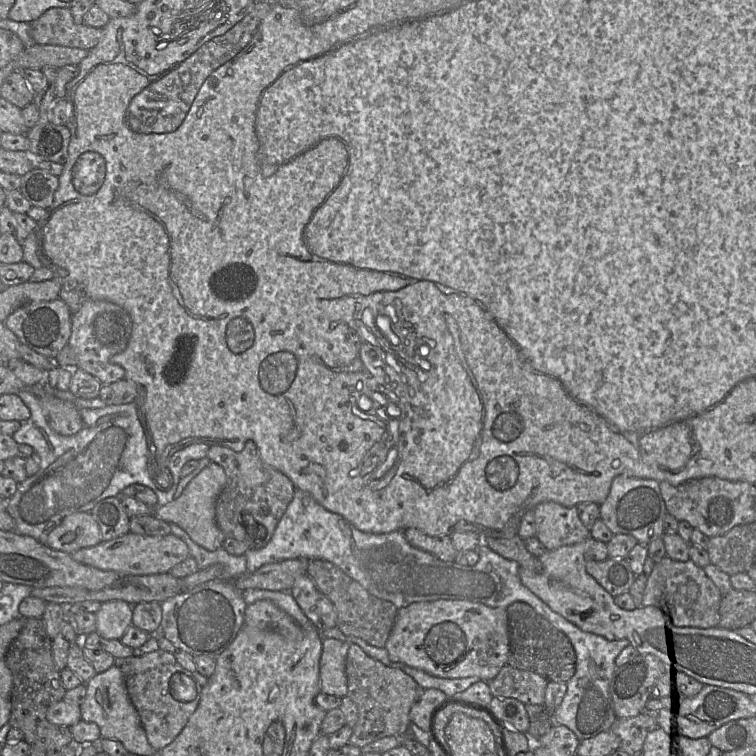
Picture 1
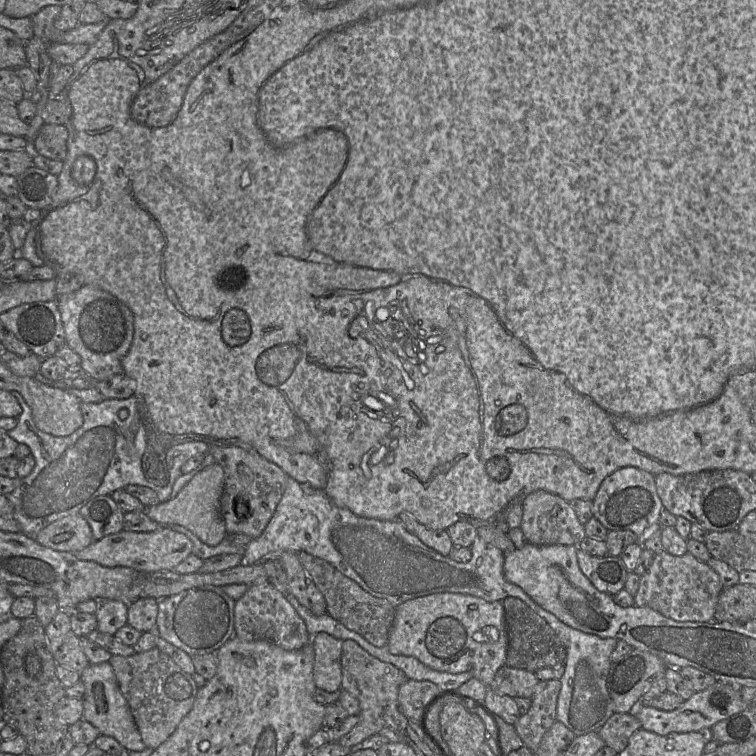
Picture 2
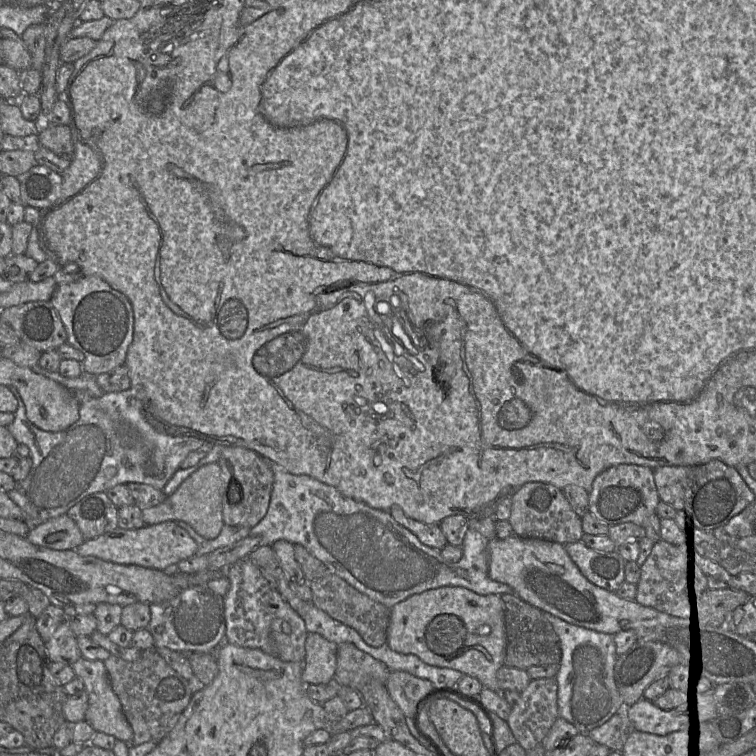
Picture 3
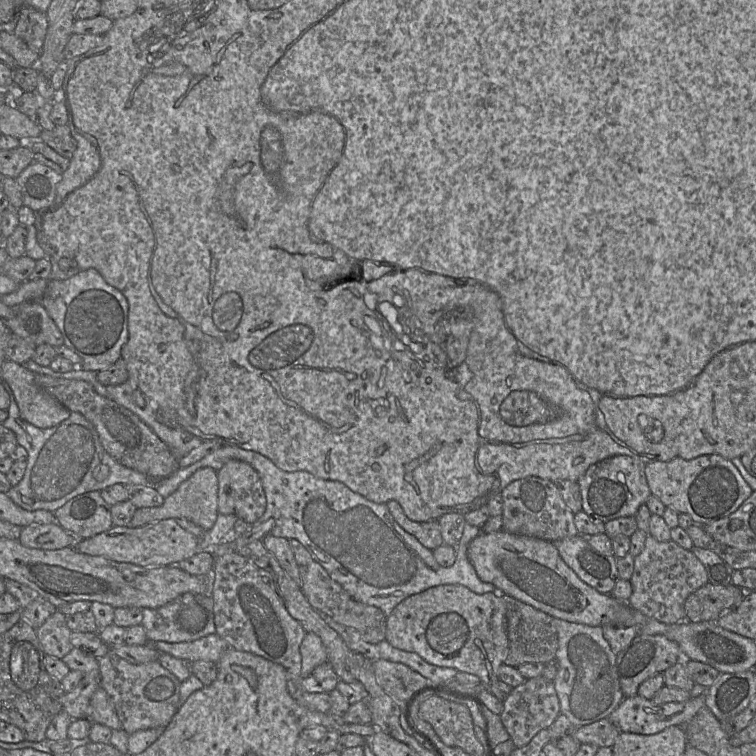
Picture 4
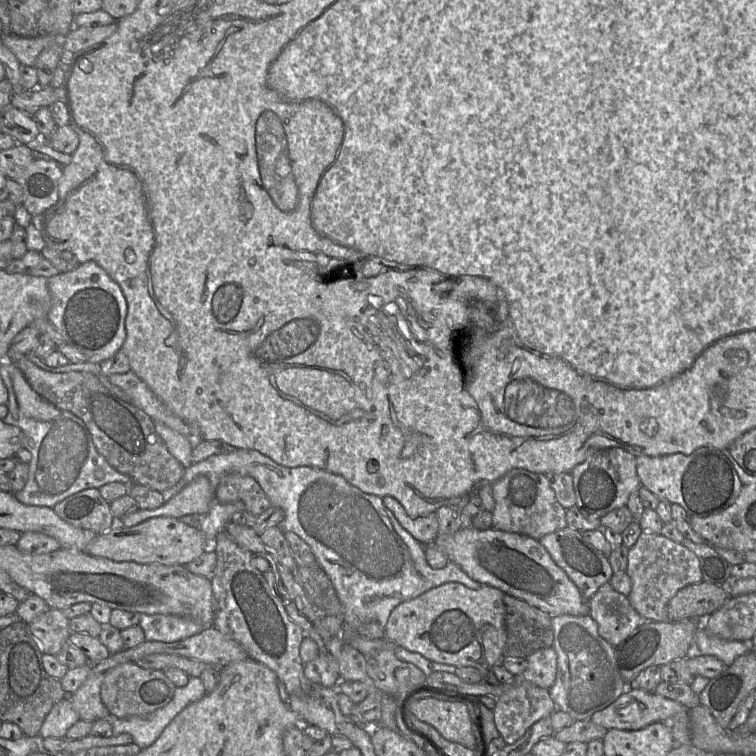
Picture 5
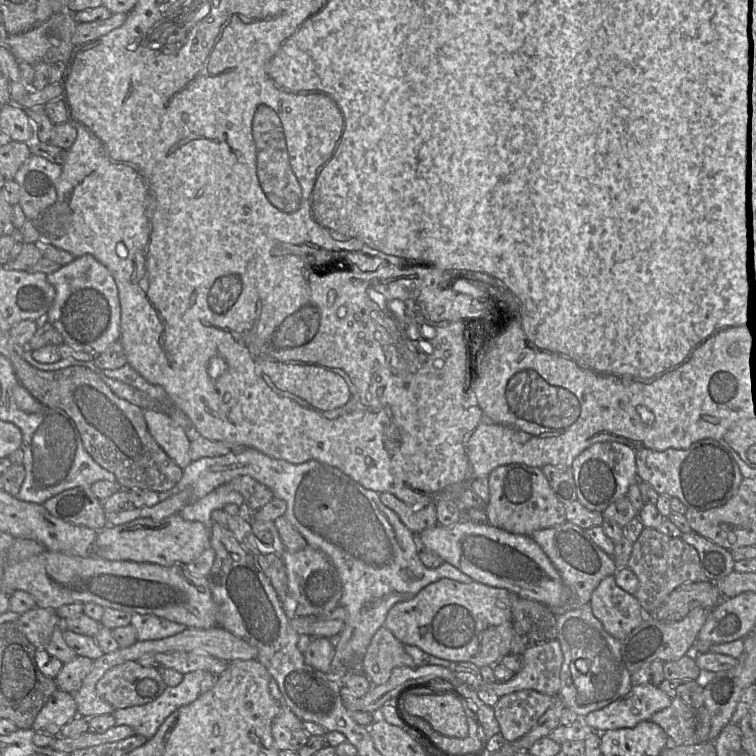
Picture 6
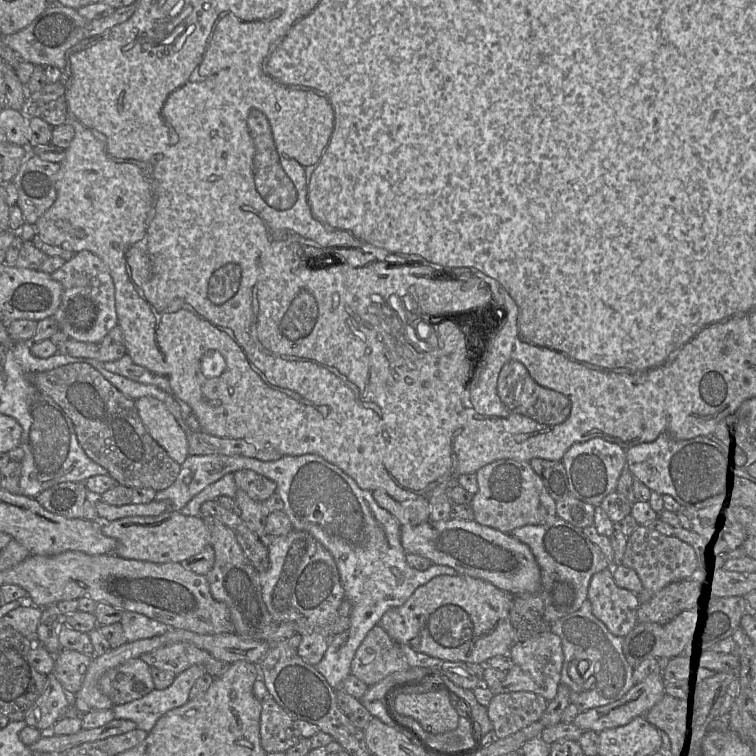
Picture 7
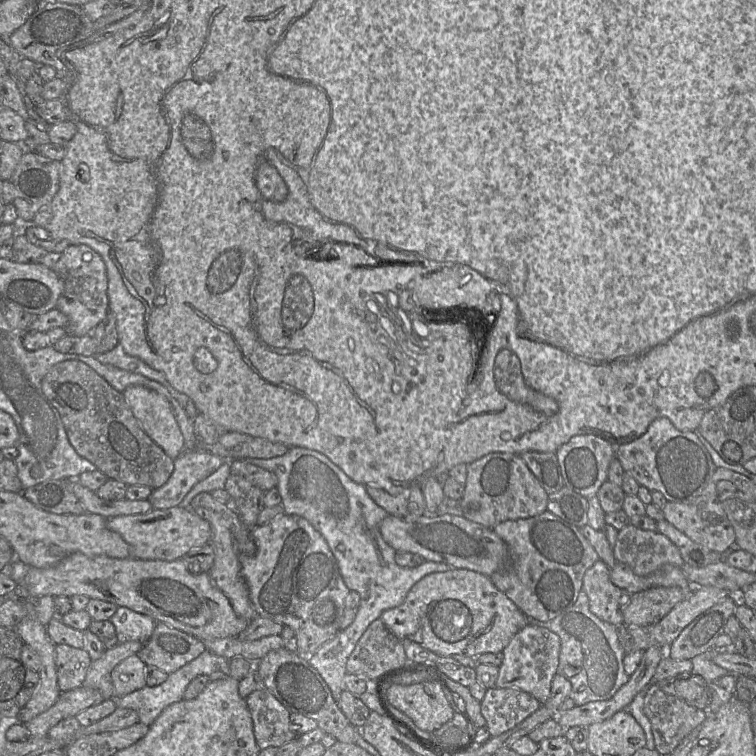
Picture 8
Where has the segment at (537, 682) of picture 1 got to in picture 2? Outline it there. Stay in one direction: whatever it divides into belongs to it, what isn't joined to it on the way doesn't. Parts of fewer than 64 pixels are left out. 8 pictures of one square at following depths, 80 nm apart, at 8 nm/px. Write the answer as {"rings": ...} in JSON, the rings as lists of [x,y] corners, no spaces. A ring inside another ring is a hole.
{"rings":[[[504,665],[488,687],[501,695],[531,699],[538,682],[535,673]]]}

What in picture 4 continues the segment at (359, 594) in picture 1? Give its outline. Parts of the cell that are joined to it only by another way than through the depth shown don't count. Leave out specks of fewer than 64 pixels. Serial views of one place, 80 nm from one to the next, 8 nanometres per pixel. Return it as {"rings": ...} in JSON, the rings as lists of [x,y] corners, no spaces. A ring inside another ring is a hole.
{"rings":[[[289,539],[289,544],[299,569],[301,590],[310,605],[318,612],[331,617],[335,622],[352,627],[359,632],[362,639],[376,644],[385,640],[387,617],[377,607],[365,605],[354,600],[340,584],[335,582],[327,571],[312,557],[310,552],[296,539]]]}

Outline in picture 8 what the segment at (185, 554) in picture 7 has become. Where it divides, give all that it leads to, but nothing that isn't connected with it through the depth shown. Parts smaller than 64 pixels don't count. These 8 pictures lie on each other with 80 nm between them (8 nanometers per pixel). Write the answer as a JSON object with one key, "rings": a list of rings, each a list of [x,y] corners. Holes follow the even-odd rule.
{"rings":[[[176,506],[152,509],[145,514],[122,515],[107,519],[108,529],[118,533],[129,545],[130,557],[143,560],[173,561],[184,557],[191,549],[210,543],[210,524],[191,509]]]}

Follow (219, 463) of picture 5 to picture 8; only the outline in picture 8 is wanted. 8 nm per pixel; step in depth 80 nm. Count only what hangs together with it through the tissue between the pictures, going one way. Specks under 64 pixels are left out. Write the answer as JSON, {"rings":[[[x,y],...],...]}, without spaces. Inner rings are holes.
{"rings":[[[297,446],[297,447],[290,447],[290,449],[282,456],[277,456],[277,457],[268,458],[268,459],[252,458],[252,459],[242,459],[242,460],[246,460],[246,461],[258,466],[258,467],[272,471],[277,475],[277,477],[278,477],[277,488],[278,488],[279,493],[281,495],[281,505],[284,508],[285,514],[296,515],[296,516],[299,516],[299,517],[306,519],[324,537],[324,539],[326,540],[330,550],[332,551],[332,553],[334,554],[334,556],[336,558],[336,561],[337,561],[337,564],[339,567],[339,571],[340,571],[340,574],[342,576],[344,583],[346,584],[346,586],[348,587],[349,590],[356,591],[360,595],[360,605],[359,605],[357,614],[354,618],[354,621],[350,624],[350,626],[344,630],[339,630],[339,632],[334,637],[332,637],[329,641],[325,642],[313,655],[311,655],[307,659],[308,663],[315,670],[317,670],[317,672],[320,674],[320,676],[326,682],[326,684],[328,685],[334,699],[336,701],[338,701],[341,692],[343,690],[346,690],[345,685],[344,685],[344,676],[347,674],[346,663],[347,663],[348,657],[352,653],[352,651],[355,648],[358,640],[363,635],[363,633],[367,629],[367,627],[371,624],[371,622],[378,619],[381,616],[382,612],[384,612],[385,610],[397,607],[400,604],[402,604],[404,602],[409,590],[412,588],[412,586],[417,581],[419,581],[421,578],[423,578],[424,576],[426,576],[430,573],[433,573],[433,572],[446,572],[446,571],[453,569],[453,568],[450,567],[449,565],[445,564],[445,563],[433,562],[433,561],[427,561],[427,560],[424,560],[419,566],[412,567],[412,568],[404,568],[404,567],[399,566],[395,562],[396,551],[389,544],[387,544],[384,541],[384,539],[381,536],[381,533],[379,531],[380,523],[389,514],[382,507],[377,505],[374,502],[374,500],[368,495],[368,493],[366,491],[366,486],[352,481],[342,471],[342,469],[340,469],[336,464],[334,464],[324,454],[322,454],[316,450],[313,450],[313,449]],[[201,450],[186,451],[174,459],[174,470],[169,480],[161,487],[153,489],[148,501],[154,509],[168,509],[180,506],[185,496],[200,481],[214,473],[226,460]]]}

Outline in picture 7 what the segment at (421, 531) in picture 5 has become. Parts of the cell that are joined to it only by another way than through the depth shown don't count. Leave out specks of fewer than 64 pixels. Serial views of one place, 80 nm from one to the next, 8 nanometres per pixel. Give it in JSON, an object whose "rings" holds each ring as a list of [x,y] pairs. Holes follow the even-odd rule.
{"rings":[[[382,489],[372,491],[377,504],[391,513],[401,525],[420,525],[430,520],[430,506],[427,499],[399,502]]]}

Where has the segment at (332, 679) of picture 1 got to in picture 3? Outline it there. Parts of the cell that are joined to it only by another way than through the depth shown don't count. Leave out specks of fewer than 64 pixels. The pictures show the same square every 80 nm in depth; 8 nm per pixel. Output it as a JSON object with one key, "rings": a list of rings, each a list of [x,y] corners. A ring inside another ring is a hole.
{"rings":[[[308,633],[301,679],[305,684],[327,684],[336,672],[338,645],[317,633]]]}

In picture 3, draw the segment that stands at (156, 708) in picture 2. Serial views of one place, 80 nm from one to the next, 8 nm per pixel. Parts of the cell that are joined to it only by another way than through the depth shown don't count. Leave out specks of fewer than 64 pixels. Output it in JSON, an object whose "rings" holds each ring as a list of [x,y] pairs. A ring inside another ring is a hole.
{"rings":[[[156,650],[143,651],[136,661],[111,655],[103,662],[111,687],[133,730],[131,745],[160,742],[174,728],[193,696],[189,680],[171,668]]]}

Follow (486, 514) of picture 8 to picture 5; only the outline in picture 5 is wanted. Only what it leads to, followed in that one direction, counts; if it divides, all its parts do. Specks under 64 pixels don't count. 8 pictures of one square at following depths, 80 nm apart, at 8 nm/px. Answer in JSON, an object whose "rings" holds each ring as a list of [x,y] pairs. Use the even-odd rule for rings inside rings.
{"rings":[[[515,468],[492,483],[495,507],[493,528],[541,539],[543,536],[568,527],[566,509],[558,502],[545,474]]]}

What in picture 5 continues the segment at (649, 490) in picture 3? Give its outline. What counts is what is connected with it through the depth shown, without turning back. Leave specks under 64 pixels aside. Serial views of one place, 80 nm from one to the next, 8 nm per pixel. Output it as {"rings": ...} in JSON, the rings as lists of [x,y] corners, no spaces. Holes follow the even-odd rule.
{"rings":[[[608,448],[591,454],[571,471],[576,506],[581,511],[603,517],[617,508],[627,505],[629,496],[638,492],[641,482],[637,475],[636,456],[623,448]]]}

